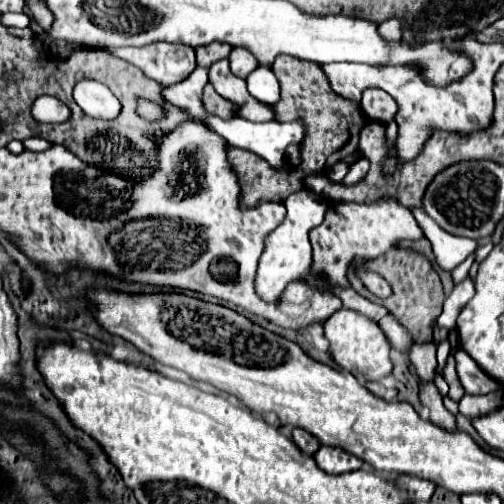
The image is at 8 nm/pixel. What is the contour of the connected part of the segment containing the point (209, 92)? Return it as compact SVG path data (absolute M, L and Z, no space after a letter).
M206 84L206 88L204 88L204 106L208 108L208 112L212 112L220 118L232 118L234 116L234 104L230 104L222 96L218 96L210 84Z

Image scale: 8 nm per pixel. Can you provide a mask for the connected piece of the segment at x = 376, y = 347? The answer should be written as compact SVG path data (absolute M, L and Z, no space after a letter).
M340 308L324 322L324 336L330 342L330 354L332 360L348 370L352 376L362 380L380 380L390 374L392 362L390 362L390 344L382 332L382 328L366 318L360 312Z

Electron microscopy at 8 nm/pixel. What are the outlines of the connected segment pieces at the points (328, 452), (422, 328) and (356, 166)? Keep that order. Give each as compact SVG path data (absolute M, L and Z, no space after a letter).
M320 446L320 450L314 454L314 460L320 470L326 474L342 474L342 472L354 472L360 470L362 460L356 456L350 456L348 452L342 452L338 448L330 446Z
M390 248L384 256L380 256L378 260L372 260L368 266L368 270L380 274L382 278L386 278L386 282L392 288L392 296L382 300L378 296L374 296L372 292L368 292L362 282L358 280L358 276L350 276L352 288L356 288L362 296L366 296L368 300L384 306L412 336L414 344L426 344L432 342L432 332L434 332L434 324L442 312L442 302L444 302L444 292L442 292L442 282L438 278L438 274L432 270L430 262L426 258L422 258L416 252L410 250L398 250L398 248Z
M360 158L360 160L356 160L356 162L348 168L348 174L344 176L342 184L344 184L344 186L354 186L354 184L362 182L364 176L368 174L368 168L370 168L368 158Z

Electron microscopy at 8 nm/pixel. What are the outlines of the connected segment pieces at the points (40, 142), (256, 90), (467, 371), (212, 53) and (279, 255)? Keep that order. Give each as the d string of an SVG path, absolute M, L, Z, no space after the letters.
M28 138L28 140L24 140L24 146L26 146L26 150L42 152L42 150L48 150L52 144L48 140L44 140L44 138Z
M260 66L256 68L248 78L248 90L252 96L256 96L260 102L266 104L276 104L280 100L280 82L274 76L272 68Z
M462 348L454 352L454 360L456 360L456 372L460 384L464 386L464 394L488 394L502 390L502 386L496 384L492 378L488 378Z
M208 44L202 48L196 48L196 64L198 66L210 66L222 58L226 58L230 54L230 46L228 44Z
M298 190L284 200L284 206L286 206L288 214L286 214L284 222L266 238L266 252L260 258L258 276L256 276L256 292L266 302L276 302L290 280L302 278L314 286L324 286L324 280L320 276L310 274L312 246L310 246L308 236L310 236L310 230L316 228L324 220L326 204L318 194L314 194L310 190Z

